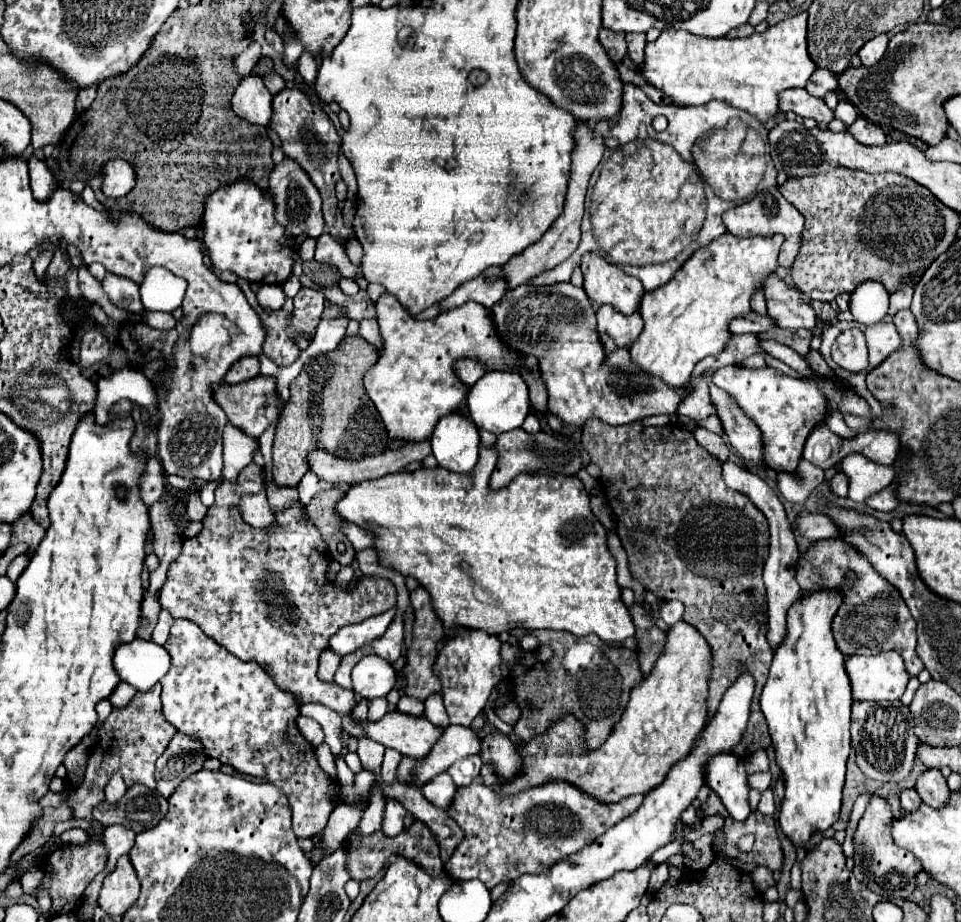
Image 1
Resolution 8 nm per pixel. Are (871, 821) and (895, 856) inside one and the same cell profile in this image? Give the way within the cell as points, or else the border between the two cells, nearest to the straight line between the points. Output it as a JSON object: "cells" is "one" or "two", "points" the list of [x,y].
{"cells":"one","points":[[873,844]]}

